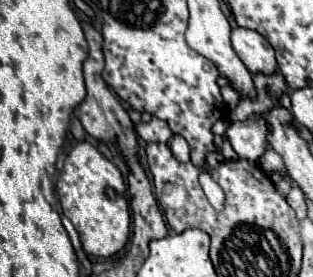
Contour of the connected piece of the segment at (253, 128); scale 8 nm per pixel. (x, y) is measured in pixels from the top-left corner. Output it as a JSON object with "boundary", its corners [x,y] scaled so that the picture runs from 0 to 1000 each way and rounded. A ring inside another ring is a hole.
{"boundary":[[[815,426],[738,440],[712,491],[757,563],[789,585],[815,585],[853,534],[853,498],[840,498],[840,440],[815,440]]]}

